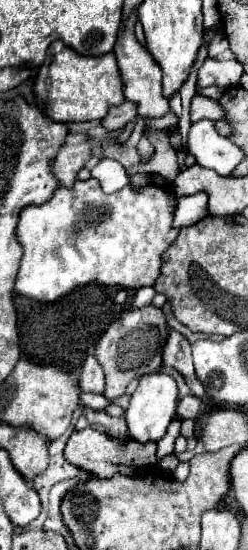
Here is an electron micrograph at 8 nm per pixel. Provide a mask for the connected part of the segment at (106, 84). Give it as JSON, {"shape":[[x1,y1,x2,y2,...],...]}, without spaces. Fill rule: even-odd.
{"shape":[[60,40,50,46,46,62,38,70,34,92,44,114,48,114,54,122,64,124,102,120,112,106,126,100,122,94,122,74,112,52,102,56,82,56]]}

